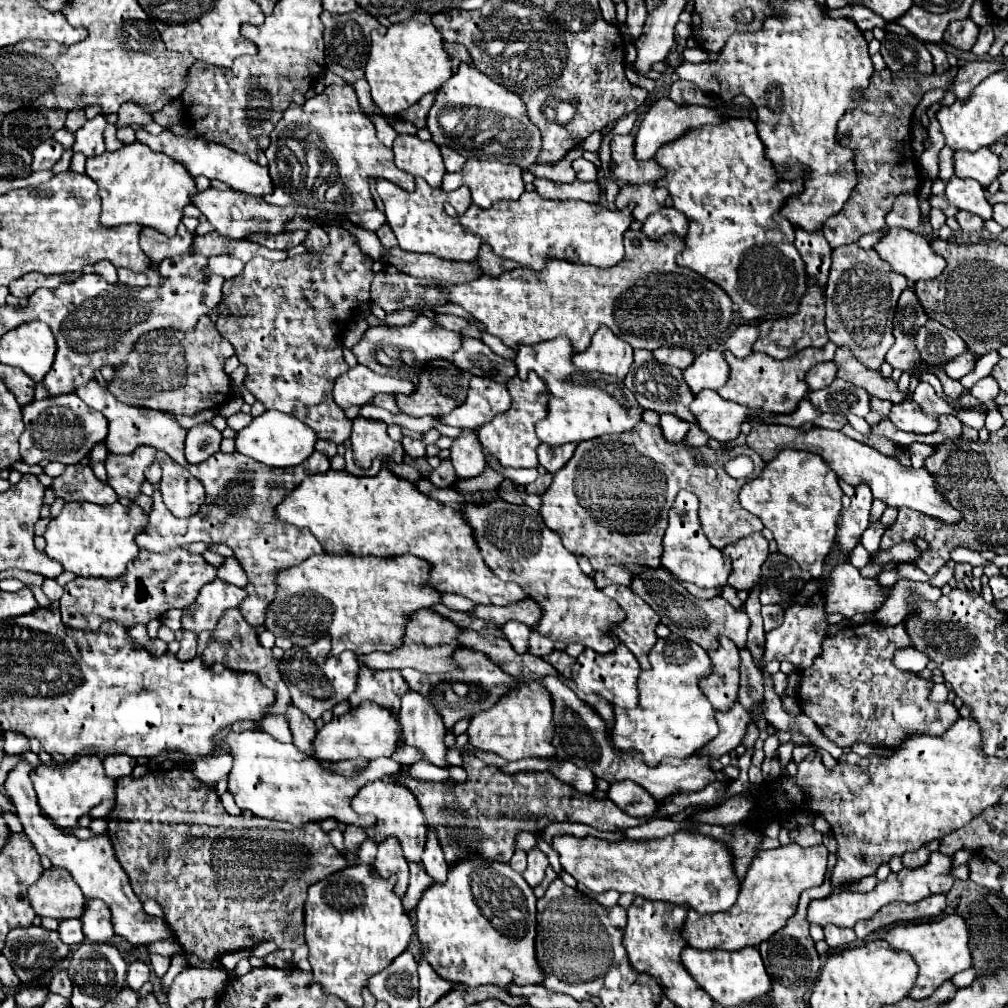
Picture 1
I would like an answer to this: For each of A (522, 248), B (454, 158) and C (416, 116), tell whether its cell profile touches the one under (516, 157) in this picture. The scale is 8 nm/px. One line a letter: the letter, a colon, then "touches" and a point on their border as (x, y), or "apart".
A: apart
B: touches (455, 150)
C: touches (430, 108)

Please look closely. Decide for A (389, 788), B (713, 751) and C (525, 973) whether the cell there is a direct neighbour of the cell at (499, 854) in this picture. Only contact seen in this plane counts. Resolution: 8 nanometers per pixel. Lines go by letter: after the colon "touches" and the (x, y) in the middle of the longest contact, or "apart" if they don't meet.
A: touches (416, 801)
B: apart
C: touches (487, 859)

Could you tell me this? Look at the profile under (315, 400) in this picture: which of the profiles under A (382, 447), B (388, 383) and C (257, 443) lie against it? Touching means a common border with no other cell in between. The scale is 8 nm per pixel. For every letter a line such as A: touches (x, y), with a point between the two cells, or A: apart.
A: touches (351, 429)
B: touches (333, 389)
C: touches (298, 419)

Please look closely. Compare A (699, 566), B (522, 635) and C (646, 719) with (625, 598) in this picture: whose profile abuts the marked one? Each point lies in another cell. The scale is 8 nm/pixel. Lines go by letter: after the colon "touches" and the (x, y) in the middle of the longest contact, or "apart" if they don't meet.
A: apart
B: apart
C: touches (649, 659)

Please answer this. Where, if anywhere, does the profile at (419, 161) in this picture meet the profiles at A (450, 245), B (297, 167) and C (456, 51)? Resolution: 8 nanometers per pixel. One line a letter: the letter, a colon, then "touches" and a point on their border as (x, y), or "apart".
A: touches (427, 183)
B: touches (398, 167)
C: apart

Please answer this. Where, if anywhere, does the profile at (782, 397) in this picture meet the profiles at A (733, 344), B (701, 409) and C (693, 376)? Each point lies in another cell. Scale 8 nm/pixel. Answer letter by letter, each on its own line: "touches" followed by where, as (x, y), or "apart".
A: touches (736, 356)
B: touches (735, 401)
C: touches (729, 370)

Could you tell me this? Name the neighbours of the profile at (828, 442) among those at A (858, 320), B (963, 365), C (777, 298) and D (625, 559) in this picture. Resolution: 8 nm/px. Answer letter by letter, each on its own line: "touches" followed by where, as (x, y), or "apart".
A: apart
B: apart
C: apart
D: touches (751, 448)

